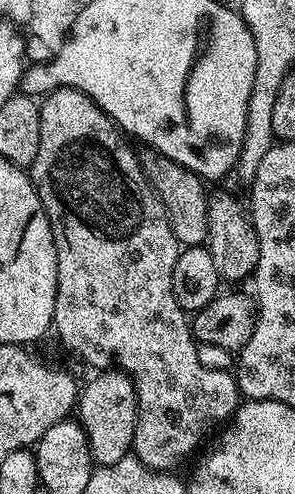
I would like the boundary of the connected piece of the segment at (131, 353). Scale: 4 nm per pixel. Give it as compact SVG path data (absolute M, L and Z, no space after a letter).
M61 87L53 89L51 93L47 94L40 101L40 134L38 135L38 155L34 155L34 163L30 166L30 176L32 179L32 186L36 189L38 199L42 203L42 207L46 211L48 216L48 222L50 223L50 231L54 235L54 251L56 252L56 266L58 267L58 279L56 280L56 306L54 307L54 315L52 316L52 324L54 326L54 333L60 336L60 341L69 349L72 353L77 353L82 360L88 365L93 365L93 370L96 371L108 371L115 367L119 372L127 374L132 379L132 387L136 392L136 430L134 431L134 439L132 440L132 453L138 458L138 460L151 469L159 469L161 471L176 471L176 468L183 463L184 457L188 457L196 448L200 445L200 440L211 431L215 425L223 426L225 422L231 418L232 414L236 412L238 406L242 401L242 394L240 388L236 385L235 376L231 372L220 372L218 370L211 370L208 367L202 367L202 364L198 361L198 342L192 335L192 327L189 318L186 316L184 309L178 307L178 299L174 299L174 287L172 286L172 280L174 279L174 263L178 259L178 255L181 251L181 244L177 241L174 231L172 230L172 218L168 216L166 207L160 202L160 196L154 191L154 187L148 181L148 176L144 174L144 168L140 165L140 157L138 153L135 153L130 146L127 145L129 142L126 140L125 134L118 128L116 122L111 121L108 116L99 109L95 103L85 93L78 91L77 89L70 89L67 87Z

